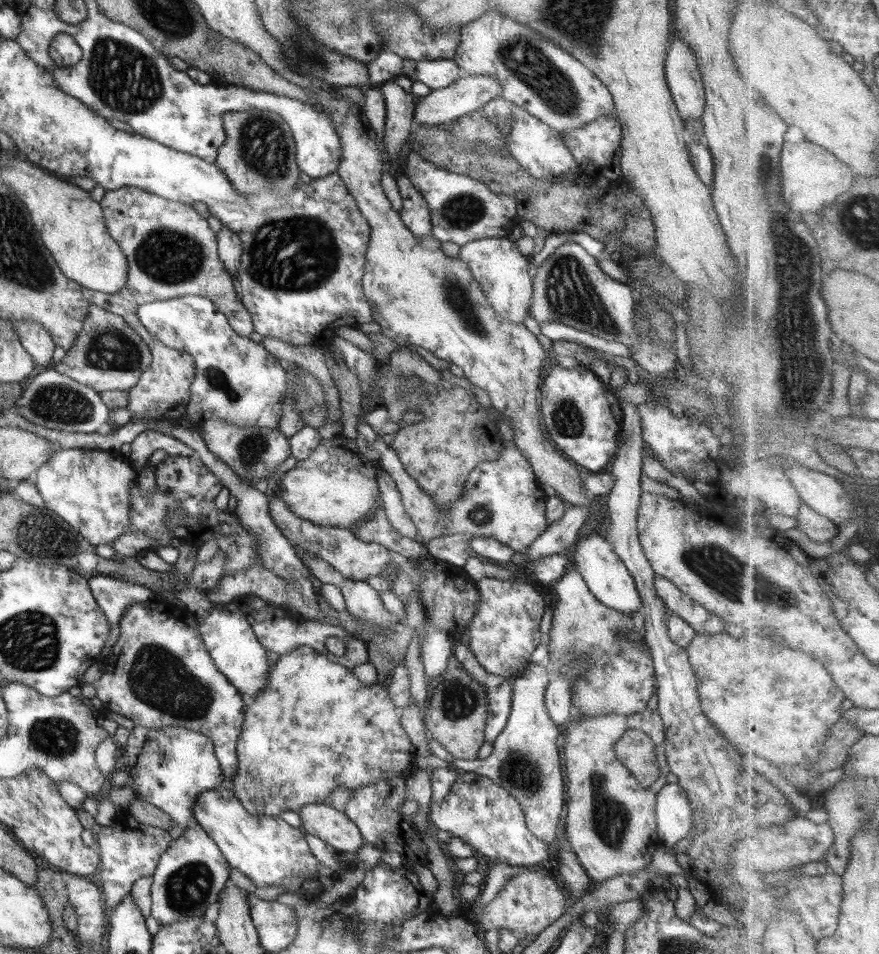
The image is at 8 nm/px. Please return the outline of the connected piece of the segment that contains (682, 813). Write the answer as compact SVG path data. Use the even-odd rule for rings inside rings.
M666 783L656 795L657 833L663 845L674 848L678 840L689 838L693 828L693 811L682 786Z

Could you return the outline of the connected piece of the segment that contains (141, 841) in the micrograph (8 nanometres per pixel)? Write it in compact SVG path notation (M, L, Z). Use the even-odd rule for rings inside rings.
M126 811L121 819L116 821L118 830L98 827L95 833L98 837L95 839L95 846L100 855L101 868L100 880L102 882L101 891L106 903L106 916L110 916L112 909L122 903L122 899L130 894L132 885L138 879L154 874L158 866L160 856L170 846L169 833L162 828L146 825L137 822L129 811ZM112 838L112 845L110 845Z

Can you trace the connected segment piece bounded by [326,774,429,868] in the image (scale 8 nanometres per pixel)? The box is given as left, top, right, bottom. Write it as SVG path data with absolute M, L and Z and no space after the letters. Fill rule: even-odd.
M399 774L390 779L378 779L367 787L358 789L346 789L346 787L336 787L328 795L328 805L346 814L359 829L361 836L366 843L374 845L382 851L394 850L401 854L404 865L428 866L426 851L420 847L421 836L416 832L416 825L412 816L402 814L402 804L406 800L406 778Z

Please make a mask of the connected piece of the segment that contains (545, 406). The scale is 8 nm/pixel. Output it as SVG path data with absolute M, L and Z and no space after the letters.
M552 360L544 371L540 385L540 410L544 430L557 448L576 464L581 464L591 472L605 471L610 467L619 449L618 436L623 428L622 406L617 395L600 381L593 371L582 365L566 369Z

